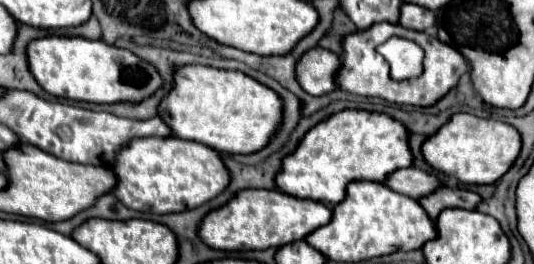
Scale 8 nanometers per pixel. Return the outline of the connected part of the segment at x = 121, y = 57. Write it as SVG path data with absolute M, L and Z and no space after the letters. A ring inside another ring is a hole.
M41 37L27 45L27 65L35 81L51 95L73 101L117 103L121 99L145 99L161 87L155 67L135 59L127 49L117 49L103 41L85 37Z

